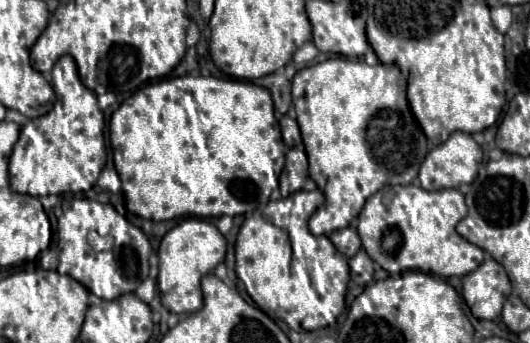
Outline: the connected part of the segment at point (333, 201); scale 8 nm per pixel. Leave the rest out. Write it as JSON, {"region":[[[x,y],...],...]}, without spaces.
{"region":[[[338,55],[295,73],[291,95],[307,151],[308,173],[317,187],[325,193],[325,203],[311,215],[308,222],[312,234],[319,236],[347,227],[359,215],[367,197],[389,183],[407,185],[417,177],[419,165],[423,163],[423,157],[427,153],[427,139],[421,133],[409,105],[403,105],[397,79],[397,65],[379,63],[371,67],[365,61],[351,61]]]}

